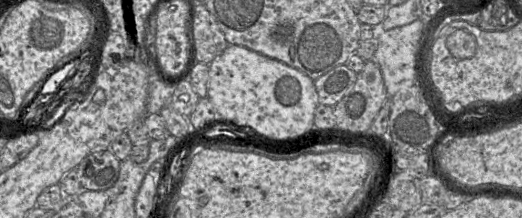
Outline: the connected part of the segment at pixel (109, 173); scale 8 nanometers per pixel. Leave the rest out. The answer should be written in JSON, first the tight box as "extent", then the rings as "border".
{"extent":[58,149,121,197],"border":[[[110,149],[86,156],[58,183],[66,197],[75,197],[84,191],[103,191],[118,179],[121,161]]]}

